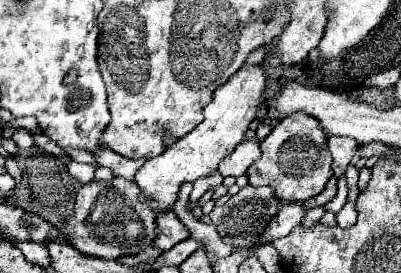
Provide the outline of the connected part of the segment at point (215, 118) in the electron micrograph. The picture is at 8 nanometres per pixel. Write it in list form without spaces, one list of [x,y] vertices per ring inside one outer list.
[[[243,65],[227,83],[219,87],[219,91],[213,93],[213,99],[203,107],[203,121],[189,131],[183,139],[177,139],[163,155],[151,157],[141,171],[135,175],[135,183],[141,187],[143,197],[153,199],[155,209],[167,211],[171,209],[173,201],[177,199],[177,191],[181,183],[209,175],[213,169],[217,169],[219,161],[231,153],[241,139],[245,137],[245,131],[249,129],[249,123],[255,119],[259,105],[265,99],[265,87],[267,87],[267,73],[263,65]]]

